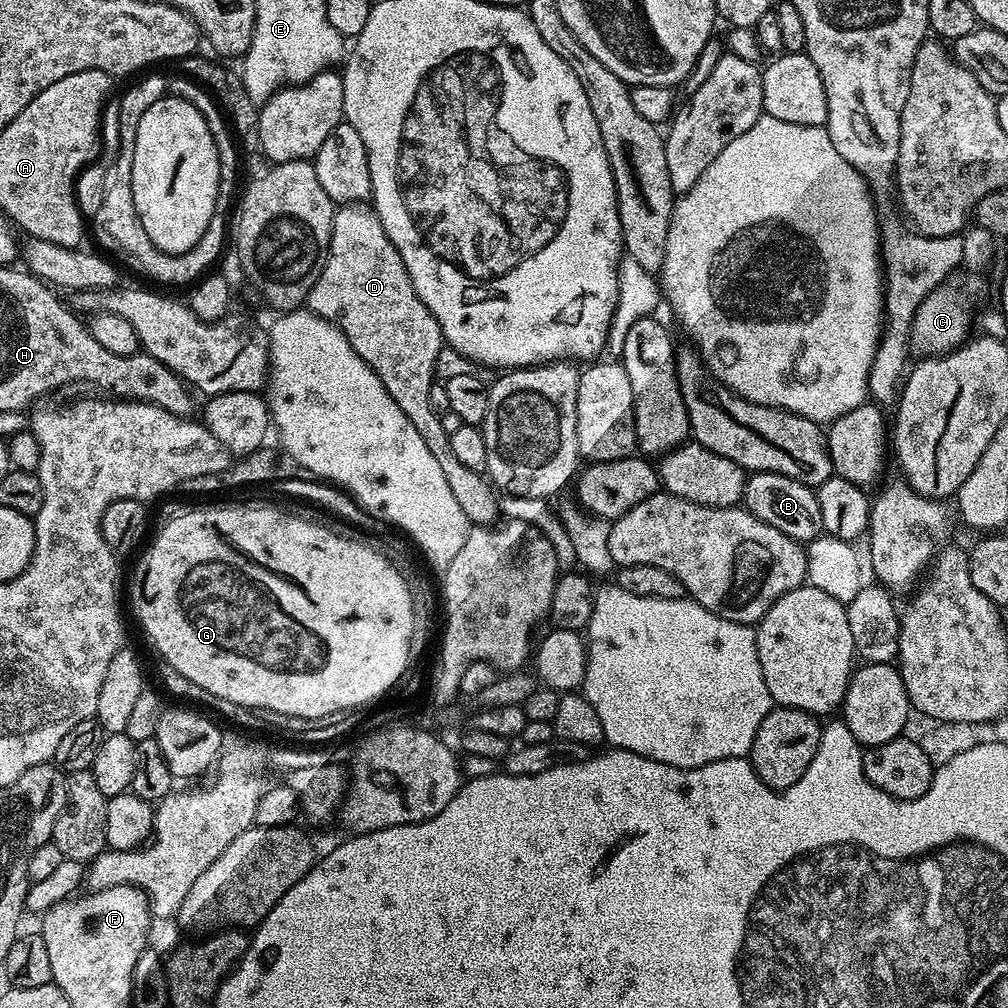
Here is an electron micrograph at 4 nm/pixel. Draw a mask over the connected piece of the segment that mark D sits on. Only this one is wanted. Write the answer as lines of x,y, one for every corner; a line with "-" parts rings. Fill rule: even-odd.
371,203
341,204
333,211
328,260
324,264
318,282
314,282
306,304
314,315
320,316
323,320
333,321
336,327
342,330
342,334
346,334
350,346
354,346
356,353
371,366
374,374
378,374
390,398
394,398
394,402
402,406
402,414
406,414
406,418
414,422
414,430
418,430
422,442
426,442
430,454
434,454
442,475
446,477
446,482
450,482
450,491
457,499
458,506
462,506
462,510
468,515
469,521
476,526
491,526
497,523
502,516
497,489
485,473
466,470
466,466
458,462
454,449
450,447
450,438
442,427
441,413
436,412
430,402
430,386
438,380
436,375
438,354
446,346
444,335
434,314
430,314
422,298
418,298
410,282
410,274
402,262
402,254
398,254
394,242
390,242

